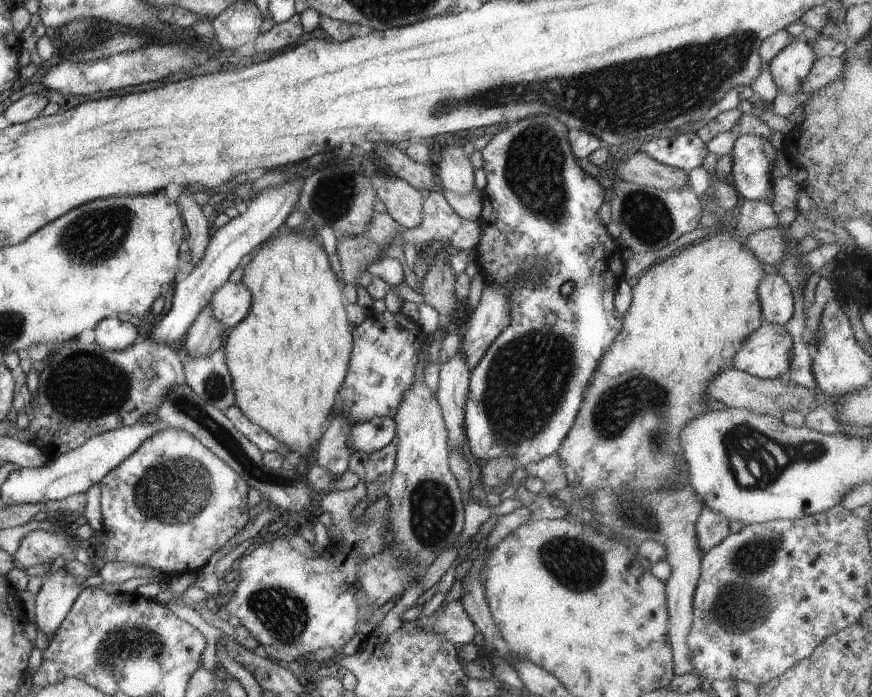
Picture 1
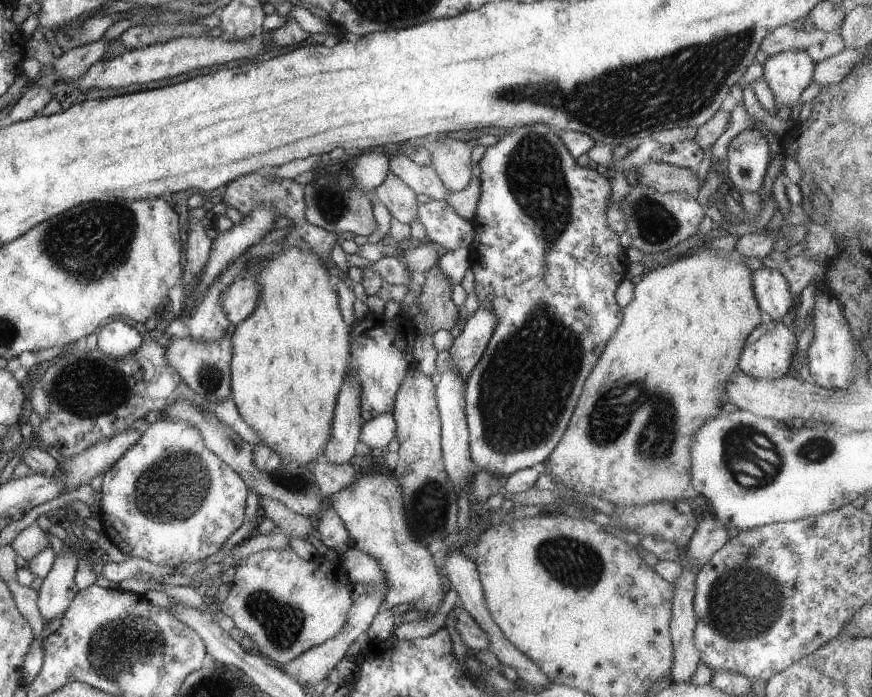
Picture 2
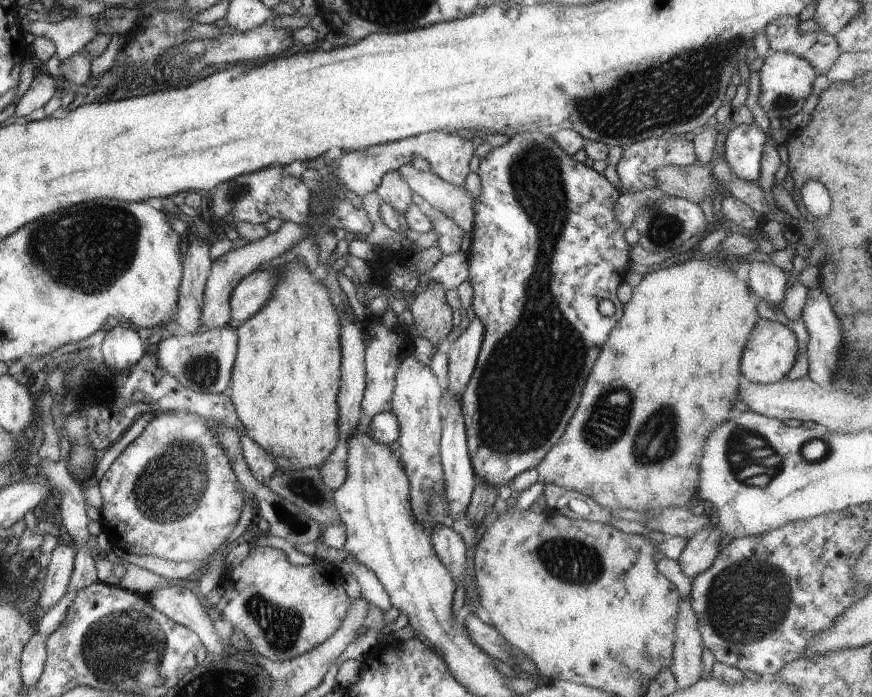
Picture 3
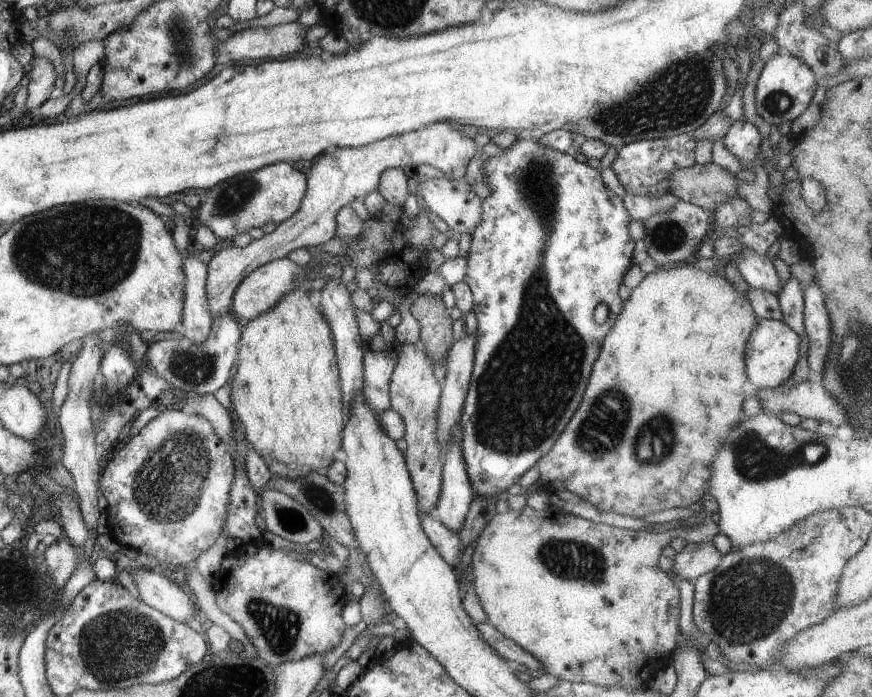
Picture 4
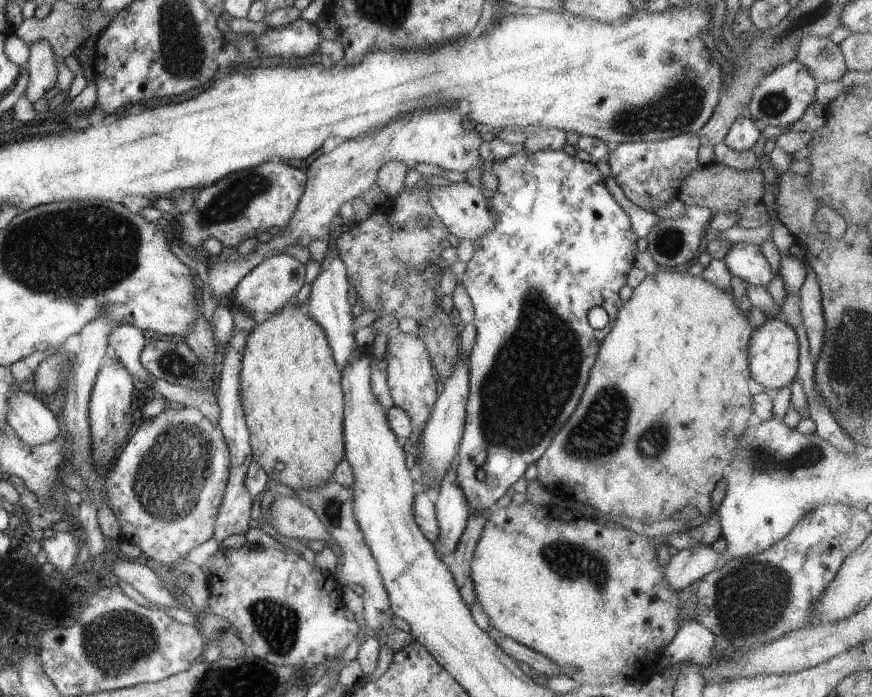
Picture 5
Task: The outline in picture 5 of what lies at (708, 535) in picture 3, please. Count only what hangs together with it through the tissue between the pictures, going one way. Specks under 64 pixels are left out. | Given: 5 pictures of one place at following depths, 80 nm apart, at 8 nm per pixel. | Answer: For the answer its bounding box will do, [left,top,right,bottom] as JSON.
[663,544,729,591]

